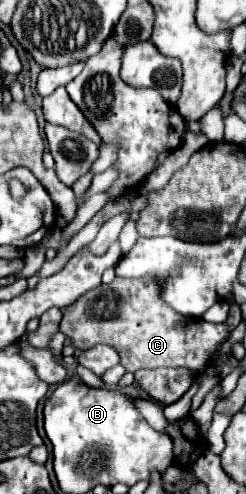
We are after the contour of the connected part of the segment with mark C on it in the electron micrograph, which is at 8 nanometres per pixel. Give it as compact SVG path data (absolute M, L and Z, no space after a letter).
M116 277L114 283L110 285L100 285L96 291L84 293L72 307L66 307L66 321L60 323L60 331L72 341L72 345L80 351L90 349L96 343L108 343L120 353L120 363L128 371L140 371L140 369L158 369L158 367L200 367L204 359L216 347L228 337L226 323L208 323L204 319L194 319L194 317L184 317L170 307L164 307L160 303L160 289L152 279L120 279Z

